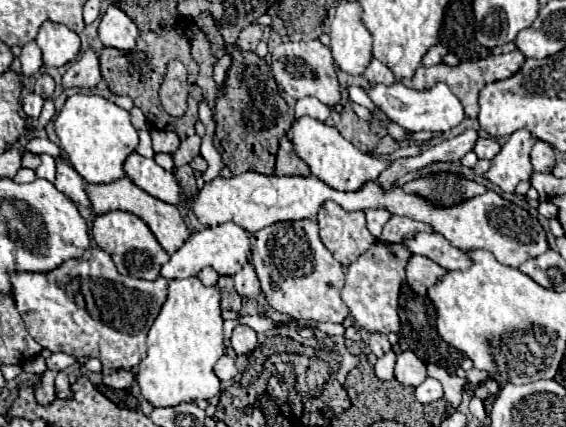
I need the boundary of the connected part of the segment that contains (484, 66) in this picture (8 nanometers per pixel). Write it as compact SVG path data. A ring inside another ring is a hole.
M514 50L510 54L500 54L500 56L486 56L482 60L476 62L460 62L456 66L448 66L444 62L436 64L436 66L420 66L414 74L412 80L398 80L408 88L416 88L416 90L424 90L424 88L432 88L432 84L436 84L436 80L444 80L444 84L448 84L448 88L454 92L454 96L462 102L464 106L464 114L466 118L476 118L478 116L478 92L488 84L488 82L496 82L496 80L504 80L510 78L514 72L520 70L520 66L524 64L524 56L522 52Z

